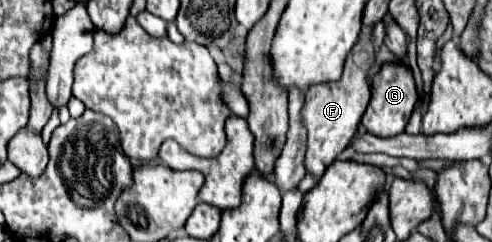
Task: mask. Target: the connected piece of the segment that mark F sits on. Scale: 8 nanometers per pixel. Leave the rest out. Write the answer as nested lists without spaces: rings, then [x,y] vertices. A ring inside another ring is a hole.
[[[369,32],[359,38],[355,48],[349,52],[345,60],[345,70],[341,80],[337,82],[325,82],[315,84],[305,92],[305,106],[301,110],[303,116],[303,128],[307,130],[307,148],[305,148],[305,170],[315,180],[319,180],[325,172],[325,168],[347,148],[351,136],[355,136],[355,130],[361,122],[361,116],[369,104],[371,92],[367,84],[367,70],[371,68],[375,60],[375,48],[369,42]],[[367,48],[367,54],[363,52]],[[365,56],[365,58],[361,58]]]

